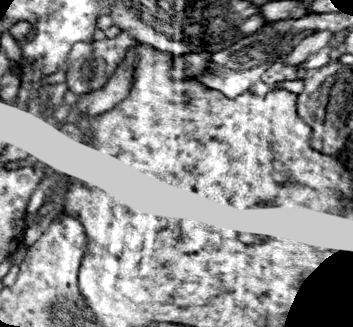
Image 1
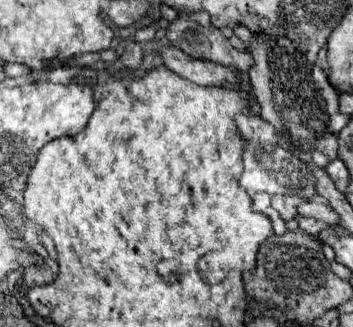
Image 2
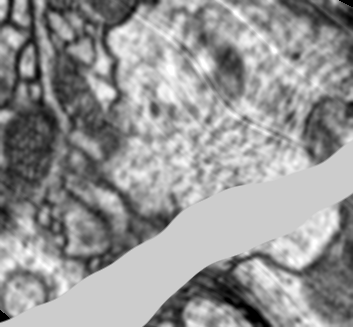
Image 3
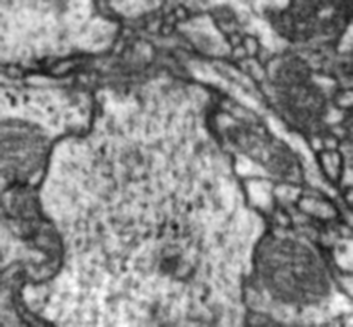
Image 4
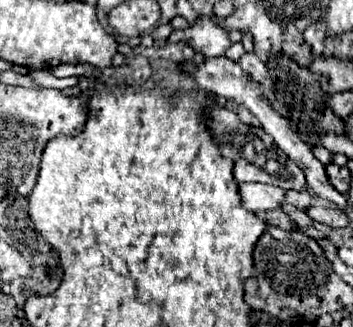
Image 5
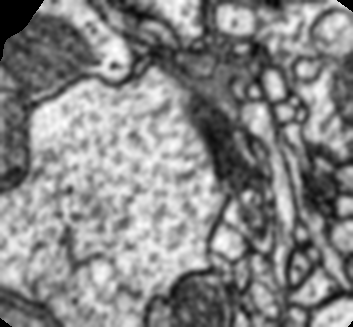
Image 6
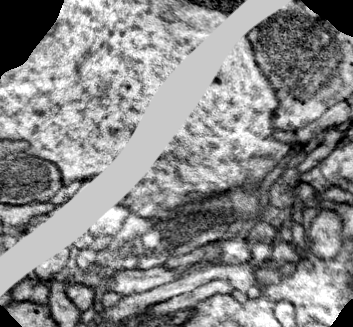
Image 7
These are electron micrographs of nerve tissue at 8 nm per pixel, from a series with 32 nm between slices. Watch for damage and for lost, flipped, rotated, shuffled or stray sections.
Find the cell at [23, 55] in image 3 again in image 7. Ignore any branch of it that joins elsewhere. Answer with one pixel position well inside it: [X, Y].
[82, 297]

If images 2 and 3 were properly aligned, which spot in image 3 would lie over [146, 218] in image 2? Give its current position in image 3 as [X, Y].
[216, 136]

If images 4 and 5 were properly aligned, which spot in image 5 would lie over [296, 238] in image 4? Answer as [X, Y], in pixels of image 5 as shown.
[302, 240]

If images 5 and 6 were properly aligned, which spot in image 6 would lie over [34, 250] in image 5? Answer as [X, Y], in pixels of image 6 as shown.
[15, 145]

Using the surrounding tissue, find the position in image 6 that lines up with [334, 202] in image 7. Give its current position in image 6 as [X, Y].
[209, 13]

